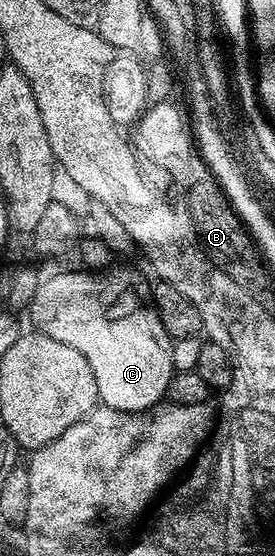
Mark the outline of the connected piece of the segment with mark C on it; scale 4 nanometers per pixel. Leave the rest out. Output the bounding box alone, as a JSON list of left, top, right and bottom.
[27,267,173,412]

